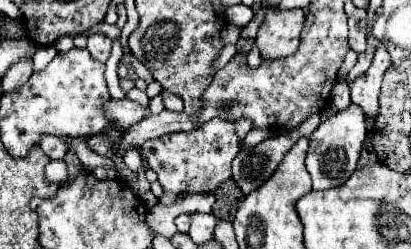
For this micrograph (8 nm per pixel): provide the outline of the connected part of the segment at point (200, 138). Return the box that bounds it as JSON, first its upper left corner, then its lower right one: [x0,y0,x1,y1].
[140,120,240,194]

